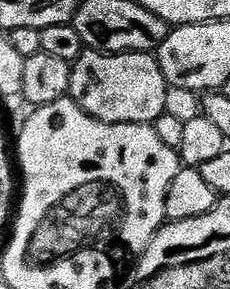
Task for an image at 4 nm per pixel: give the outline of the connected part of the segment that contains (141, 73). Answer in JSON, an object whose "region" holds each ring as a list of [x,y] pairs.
{"region":[[[85,50],[81,56],[72,65],[72,86],[70,89],[70,99],[76,103],[86,114],[90,114],[94,118],[98,118],[102,122],[110,122],[111,124],[151,124],[155,125],[158,117],[164,115],[168,104],[168,92],[170,93],[170,86],[166,82],[166,78],[162,74],[162,70],[158,66],[155,55],[146,52],[94,52]]]}

